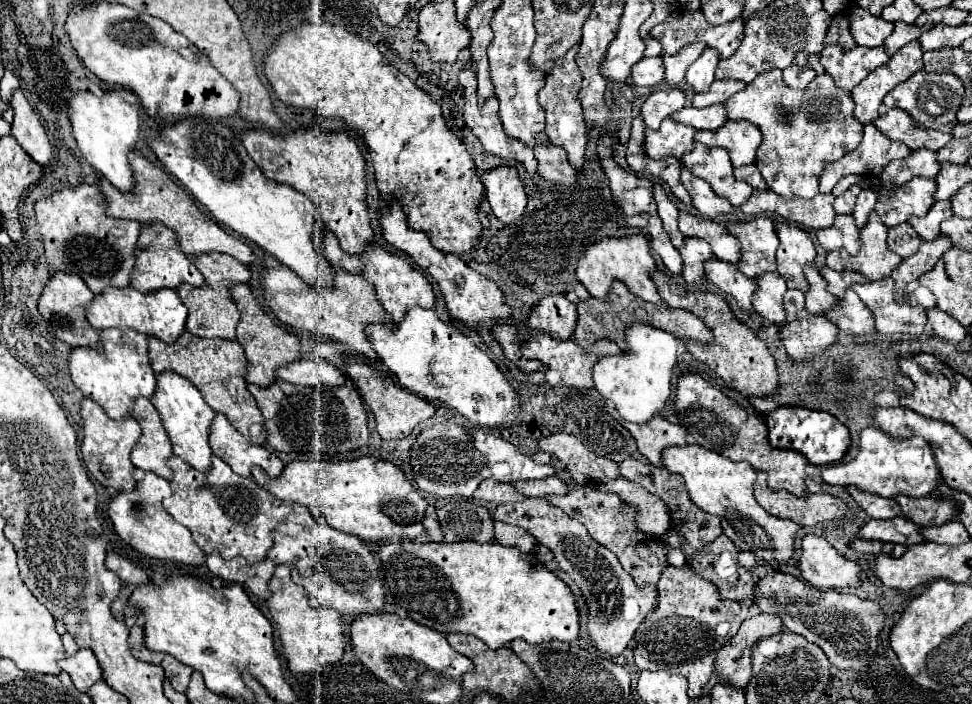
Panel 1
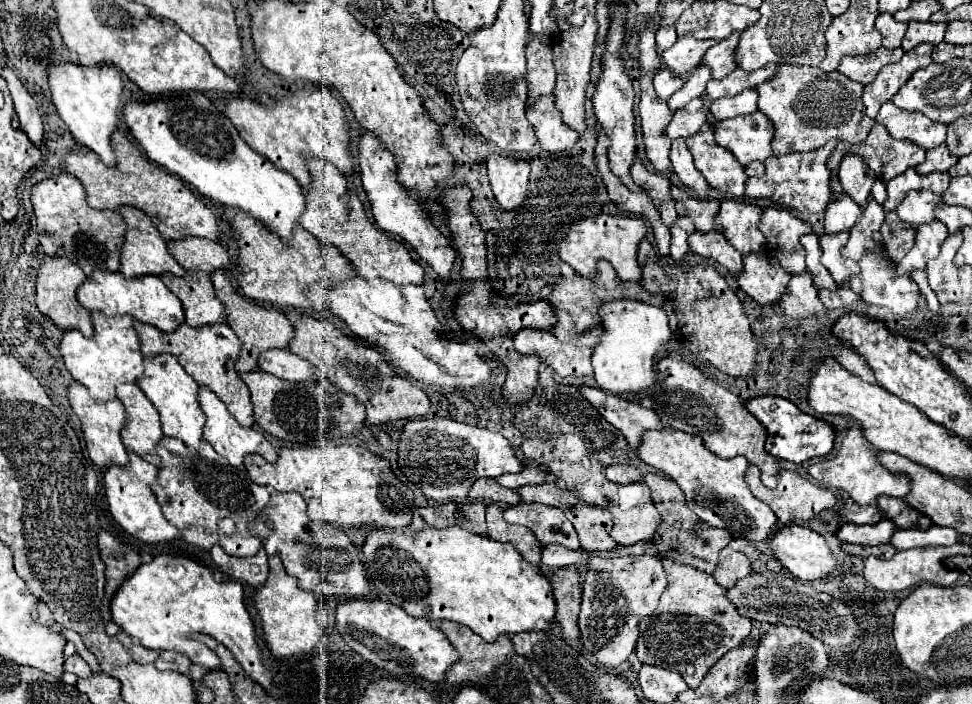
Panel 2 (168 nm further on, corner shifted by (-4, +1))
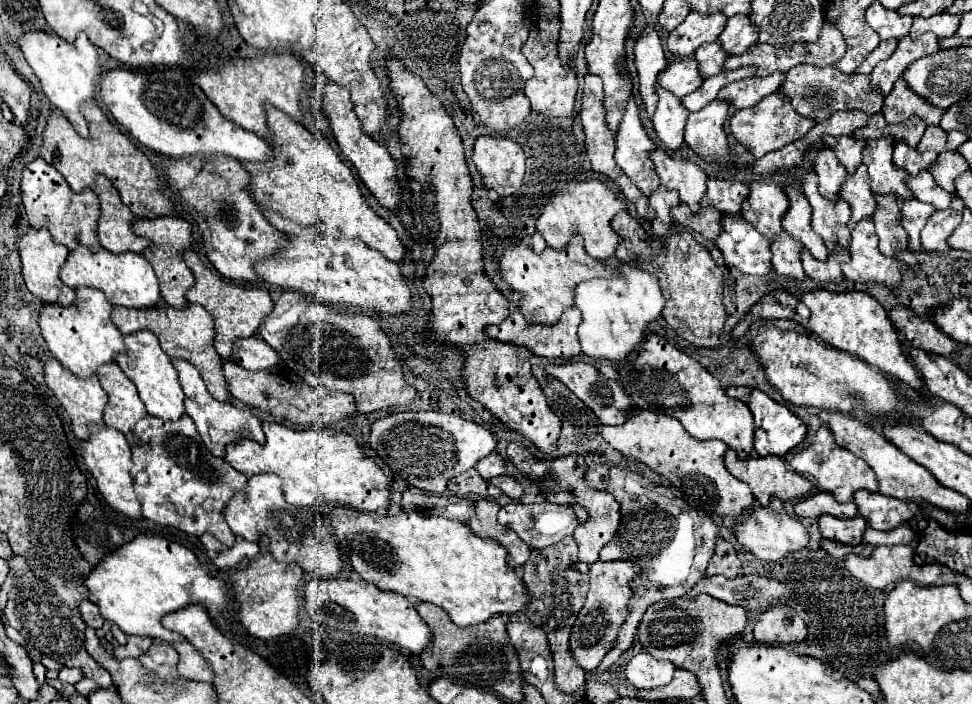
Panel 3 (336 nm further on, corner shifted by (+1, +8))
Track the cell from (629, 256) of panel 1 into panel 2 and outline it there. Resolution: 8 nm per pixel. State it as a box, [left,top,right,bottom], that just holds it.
[559,216,647,282]

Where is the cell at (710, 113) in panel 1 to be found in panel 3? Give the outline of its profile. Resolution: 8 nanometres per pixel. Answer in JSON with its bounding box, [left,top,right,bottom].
[718,73,786,109]

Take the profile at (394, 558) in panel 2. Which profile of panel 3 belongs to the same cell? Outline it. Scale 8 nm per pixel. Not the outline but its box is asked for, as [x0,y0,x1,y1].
[328,507,530,627]

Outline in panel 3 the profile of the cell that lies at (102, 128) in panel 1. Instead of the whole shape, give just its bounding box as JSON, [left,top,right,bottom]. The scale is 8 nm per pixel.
[18,31,102,137]

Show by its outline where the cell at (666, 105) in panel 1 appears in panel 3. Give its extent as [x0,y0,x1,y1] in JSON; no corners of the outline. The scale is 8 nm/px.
[694,41,728,79]

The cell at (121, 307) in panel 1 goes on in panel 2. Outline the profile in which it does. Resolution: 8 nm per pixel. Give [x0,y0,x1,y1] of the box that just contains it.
[77,272,185,332]

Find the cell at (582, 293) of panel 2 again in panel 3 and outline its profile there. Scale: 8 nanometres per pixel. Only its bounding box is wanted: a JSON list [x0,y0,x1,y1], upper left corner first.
[498,237,610,325]

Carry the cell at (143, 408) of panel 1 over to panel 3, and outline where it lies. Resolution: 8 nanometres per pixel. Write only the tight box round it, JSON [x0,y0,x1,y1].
[98,363,146,441]

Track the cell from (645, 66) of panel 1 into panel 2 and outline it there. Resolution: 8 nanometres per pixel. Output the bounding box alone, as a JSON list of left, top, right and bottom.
[653,68,683,100]

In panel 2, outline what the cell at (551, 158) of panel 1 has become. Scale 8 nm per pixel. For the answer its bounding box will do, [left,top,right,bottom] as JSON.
[527,94,579,156]

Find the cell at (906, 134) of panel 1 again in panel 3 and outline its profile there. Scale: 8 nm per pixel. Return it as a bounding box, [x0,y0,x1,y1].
[882,77,944,125]

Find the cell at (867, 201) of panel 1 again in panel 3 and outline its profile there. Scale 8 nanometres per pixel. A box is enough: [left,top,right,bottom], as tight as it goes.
[822,135,866,173]

